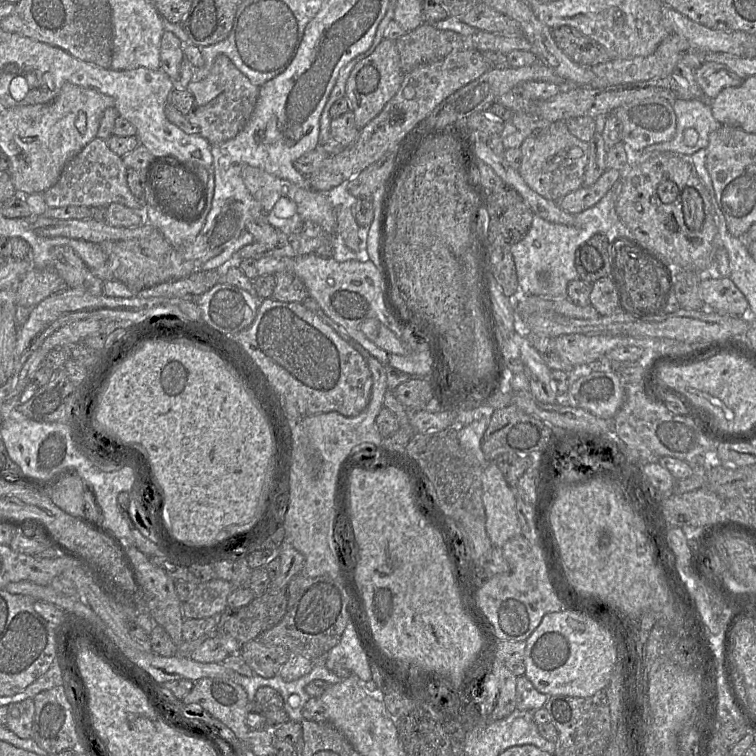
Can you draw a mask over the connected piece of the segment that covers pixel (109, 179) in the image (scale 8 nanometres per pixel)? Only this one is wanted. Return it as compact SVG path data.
M95 138L66 164L58 182L43 193L45 202L48 208L108 207L113 203L119 203L142 212L142 202L129 189L126 172L127 167L122 158L109 149L107 140Z

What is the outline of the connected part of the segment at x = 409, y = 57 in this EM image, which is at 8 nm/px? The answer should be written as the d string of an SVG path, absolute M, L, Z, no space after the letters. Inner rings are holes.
M427 22L406 32L395 42L403 75L417 67L437 62L454 51L471 47L467 46L466 37L451 30L437 29Z

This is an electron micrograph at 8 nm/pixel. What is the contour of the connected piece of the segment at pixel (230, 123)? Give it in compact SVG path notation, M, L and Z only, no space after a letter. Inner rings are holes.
M224 54L215 58L207 77L191 81L186 90L194 96L194 104L186 118L199 128L199 135L210 145L234 138L249 121L259 96L259 87L253 85Z

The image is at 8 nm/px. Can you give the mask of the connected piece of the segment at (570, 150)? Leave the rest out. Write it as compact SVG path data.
M553 122L545 134L524 139L520 146L522 158L518 172L533 191L559 203L564 196L582 187L588 162L588 145L571 134L565 122Z

